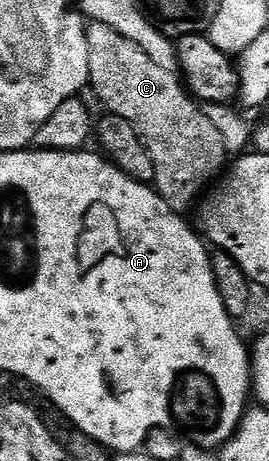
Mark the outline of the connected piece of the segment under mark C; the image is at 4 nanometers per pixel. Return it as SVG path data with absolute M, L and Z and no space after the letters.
M94 22L88 23L87 37L90 91L99 95L110 115L125 118L146 140L147 149L155 160L153 184L159 197L176 210L194 205L204 195L207 183L214 181L228 163L229 153L221 133L189 95L180 77L155 65L141 46L129 42L129 38L117 34L117 30Z

